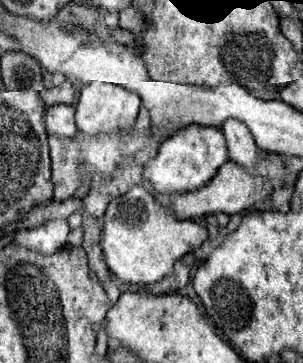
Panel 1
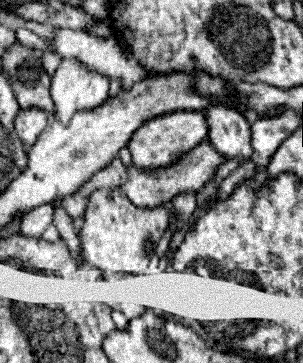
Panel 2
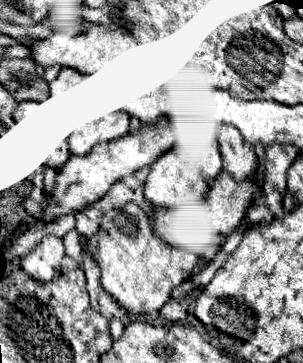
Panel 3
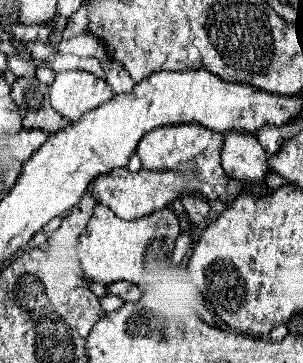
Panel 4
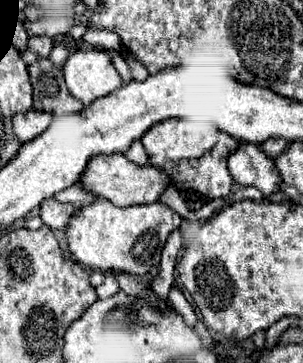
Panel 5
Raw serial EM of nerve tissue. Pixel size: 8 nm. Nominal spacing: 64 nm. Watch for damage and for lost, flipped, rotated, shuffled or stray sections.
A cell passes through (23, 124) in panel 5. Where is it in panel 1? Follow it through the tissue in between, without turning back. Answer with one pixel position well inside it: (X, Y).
(60, 119)

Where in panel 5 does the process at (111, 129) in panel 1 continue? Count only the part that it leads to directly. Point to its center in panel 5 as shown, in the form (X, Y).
(89, 74)

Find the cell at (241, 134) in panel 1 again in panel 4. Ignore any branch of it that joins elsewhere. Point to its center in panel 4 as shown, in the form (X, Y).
(244, 159)

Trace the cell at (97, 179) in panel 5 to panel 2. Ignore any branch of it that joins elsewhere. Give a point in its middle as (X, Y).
(145, 189)

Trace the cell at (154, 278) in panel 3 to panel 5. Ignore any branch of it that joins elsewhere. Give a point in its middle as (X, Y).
(107, 239)

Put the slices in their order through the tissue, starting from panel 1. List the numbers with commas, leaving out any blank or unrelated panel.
1, 3, 2, 4, 5

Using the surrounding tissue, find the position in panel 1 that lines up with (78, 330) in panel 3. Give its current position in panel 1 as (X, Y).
(74, 296)

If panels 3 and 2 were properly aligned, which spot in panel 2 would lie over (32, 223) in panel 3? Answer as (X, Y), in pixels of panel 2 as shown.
(21, 196)

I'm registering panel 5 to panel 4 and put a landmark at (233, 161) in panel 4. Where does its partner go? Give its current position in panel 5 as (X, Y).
(237, 164)

